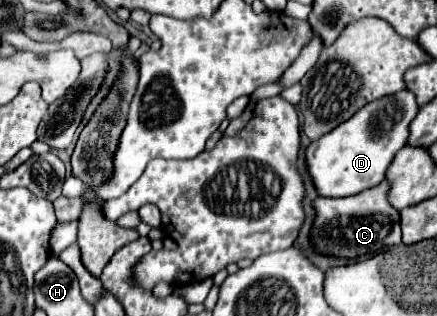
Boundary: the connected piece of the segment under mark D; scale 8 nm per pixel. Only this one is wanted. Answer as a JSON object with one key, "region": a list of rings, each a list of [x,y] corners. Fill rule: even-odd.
{"region":[[[399,91],[367,103],[349,121],[313,141],[305,149],[305,165],[317,193],[321,197],[351,197],[379,185],[385,179],[385,171],[395,153],[405,147],[409,123],[417,111],[419,107],[415,103],[415,95],[411,91]]]}

